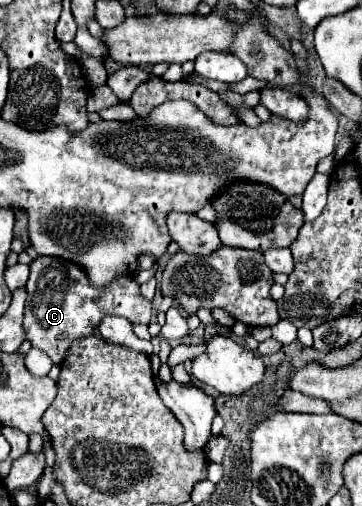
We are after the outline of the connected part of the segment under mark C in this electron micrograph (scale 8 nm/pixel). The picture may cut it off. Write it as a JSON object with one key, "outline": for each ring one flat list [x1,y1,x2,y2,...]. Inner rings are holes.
{"outline":[[39,256,31,262,31,276,27,282,25,322,23,322,25,340,29,340,33,348,45,352,53,360,53,364,61,364,69,344,75,338,83,338,83,336,91,334,91,330,95,326,99,326,103,316,109,316,109,314,123,316,133,324,149,324,151,302,141,296,139,284,133,282,133,278,117,278,115,282,111,282,111,286,107,286,107,290,95,290,87,282,87,274,83,274,83,270,79,270,79,266,75,266,73,262,63,262,61,258,47,258,47,256]]}

